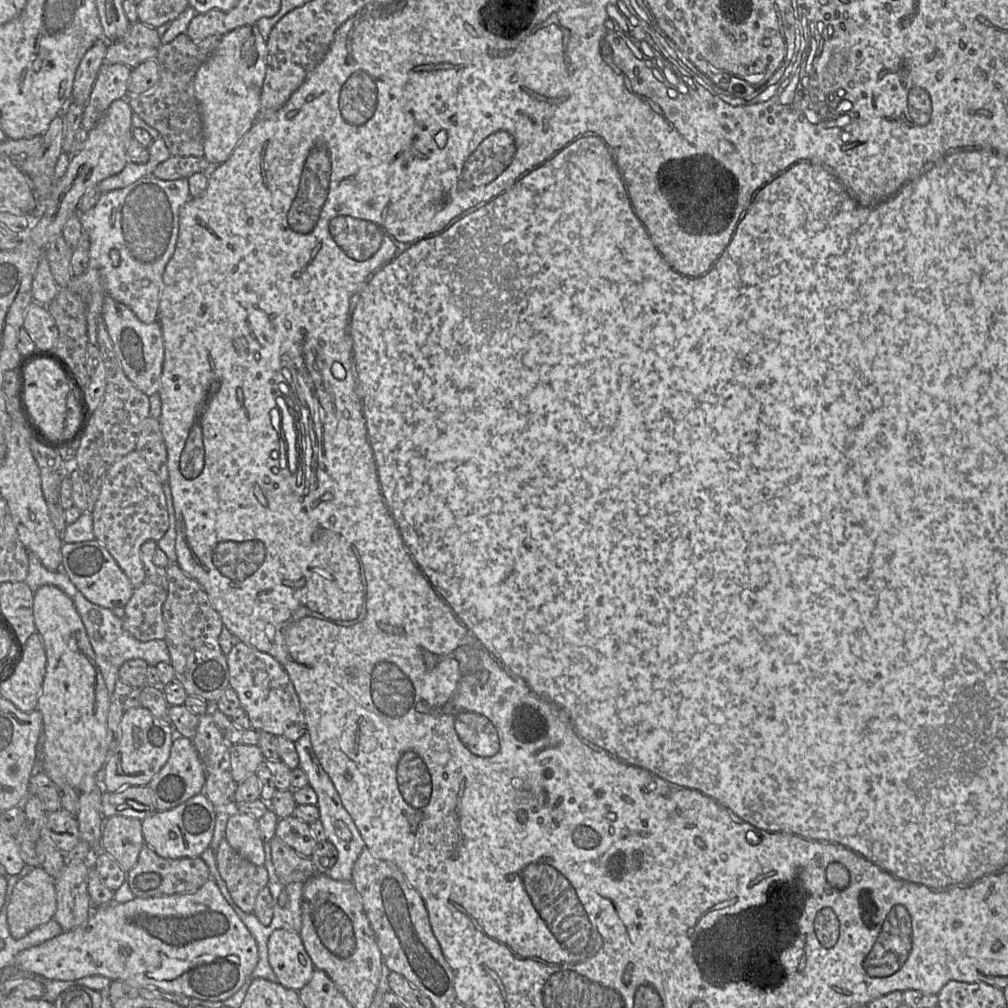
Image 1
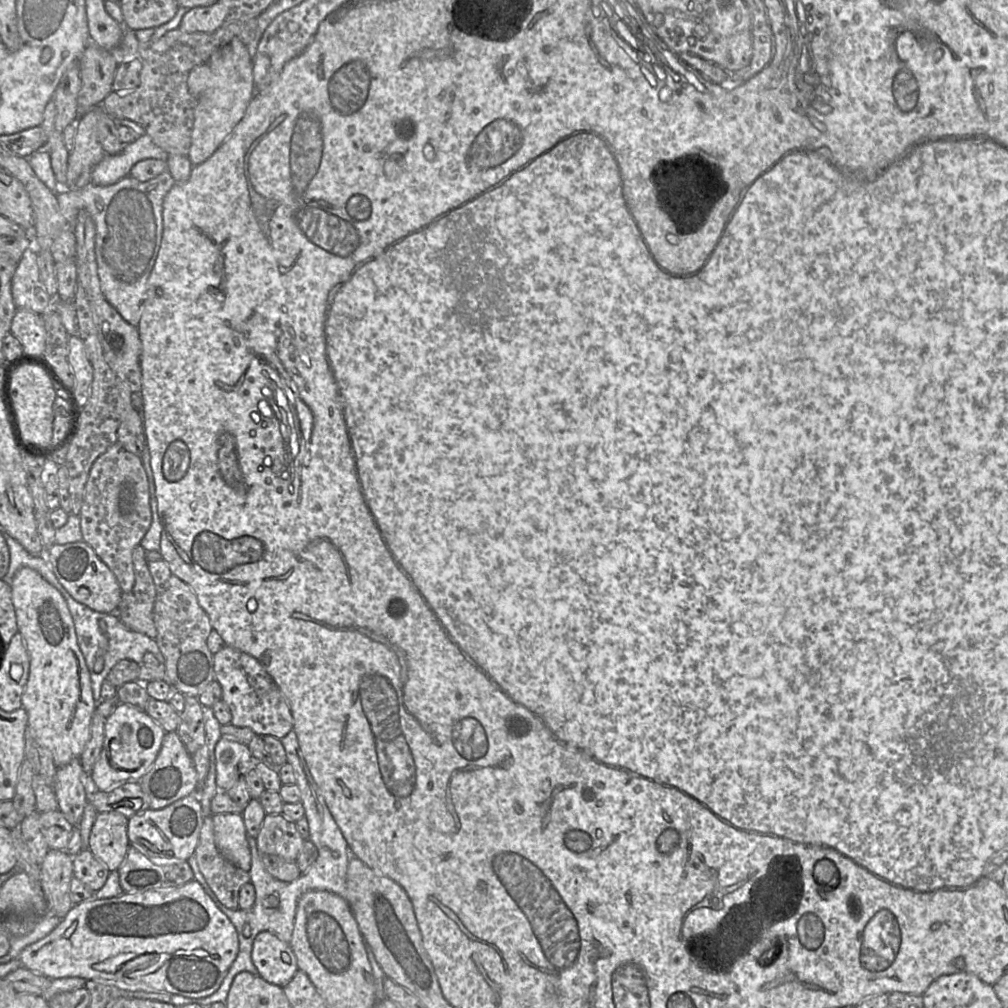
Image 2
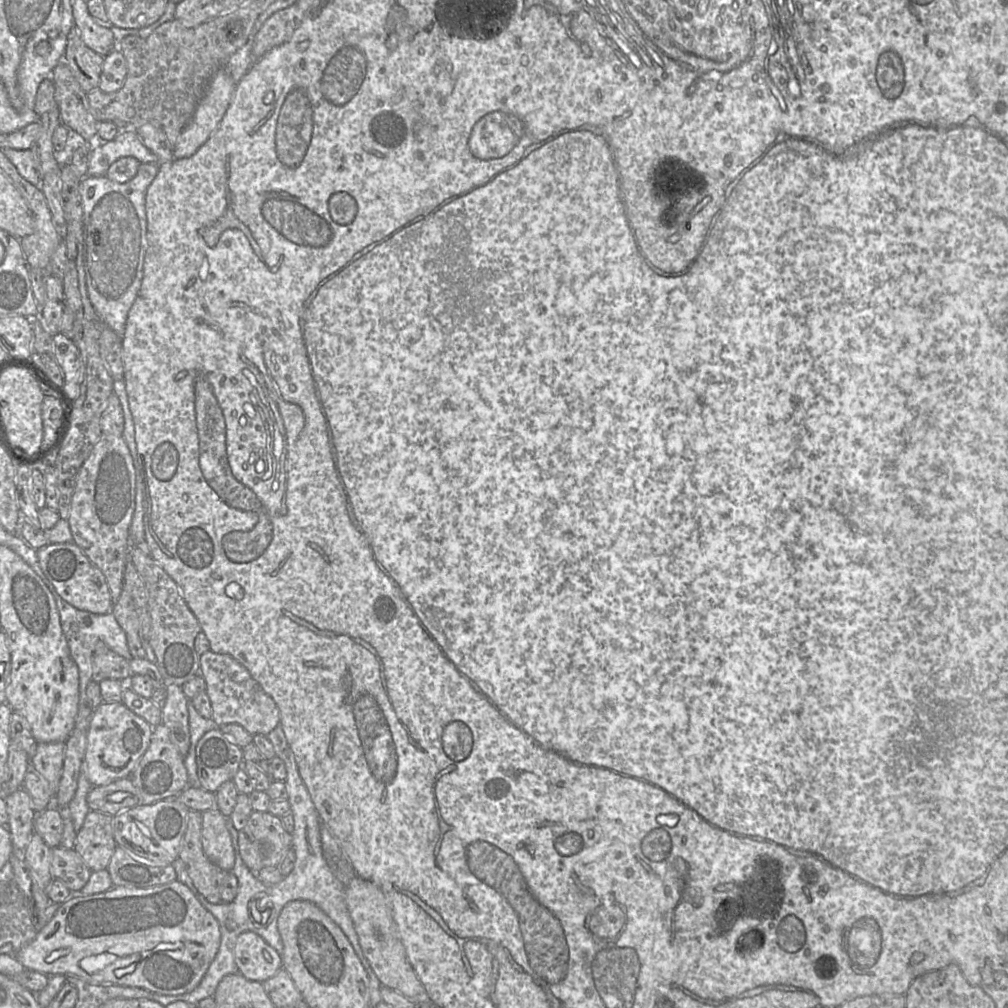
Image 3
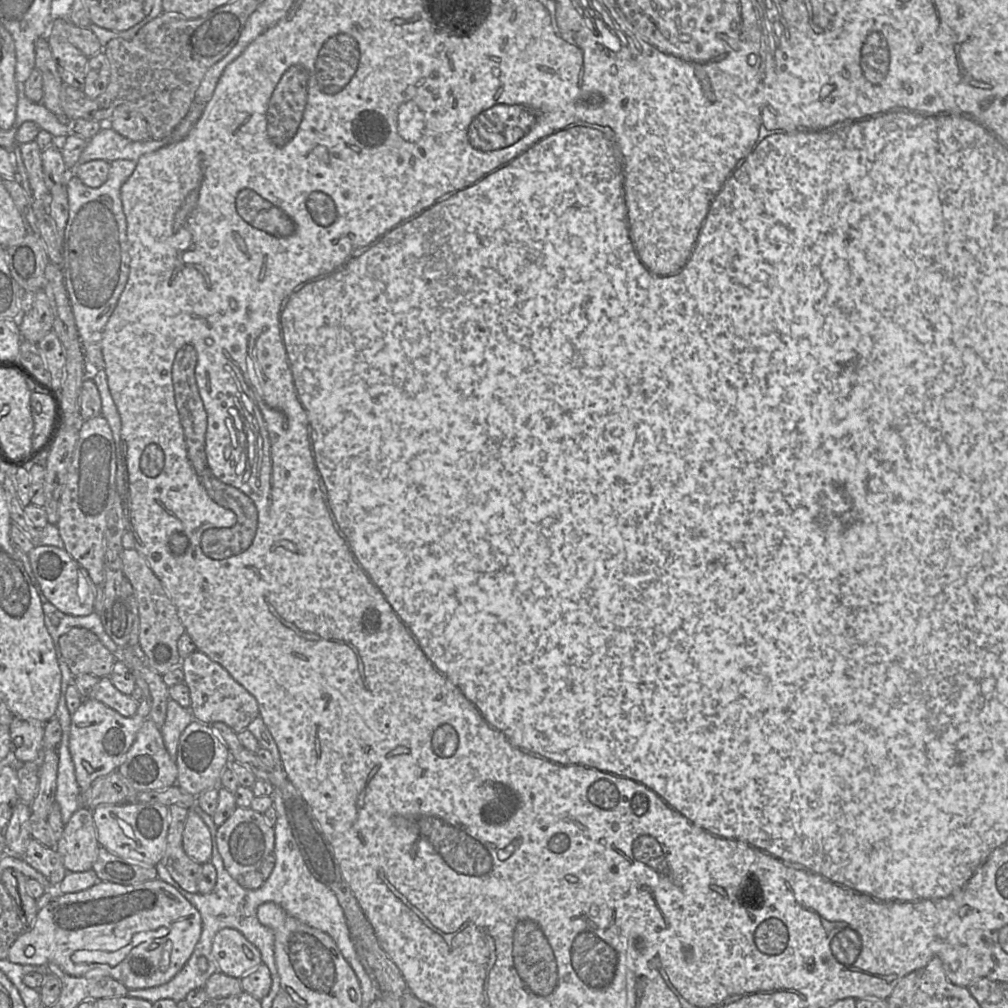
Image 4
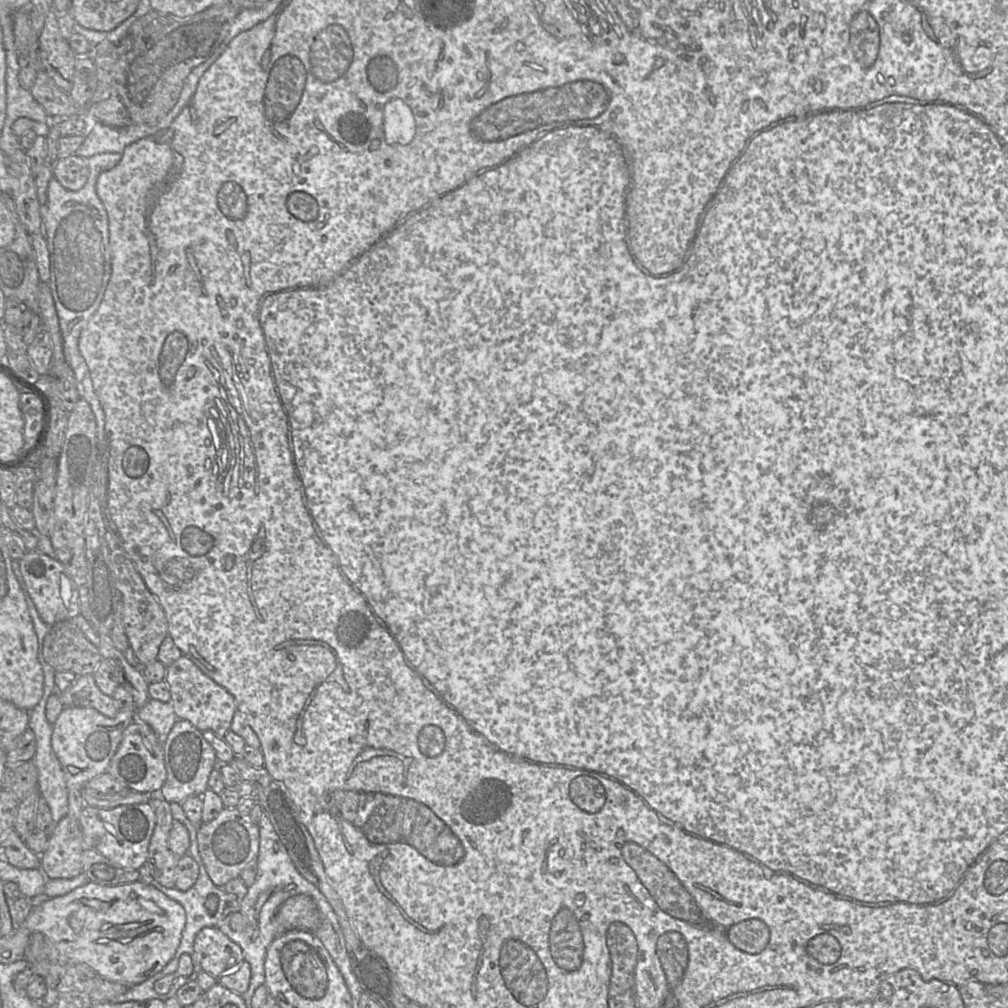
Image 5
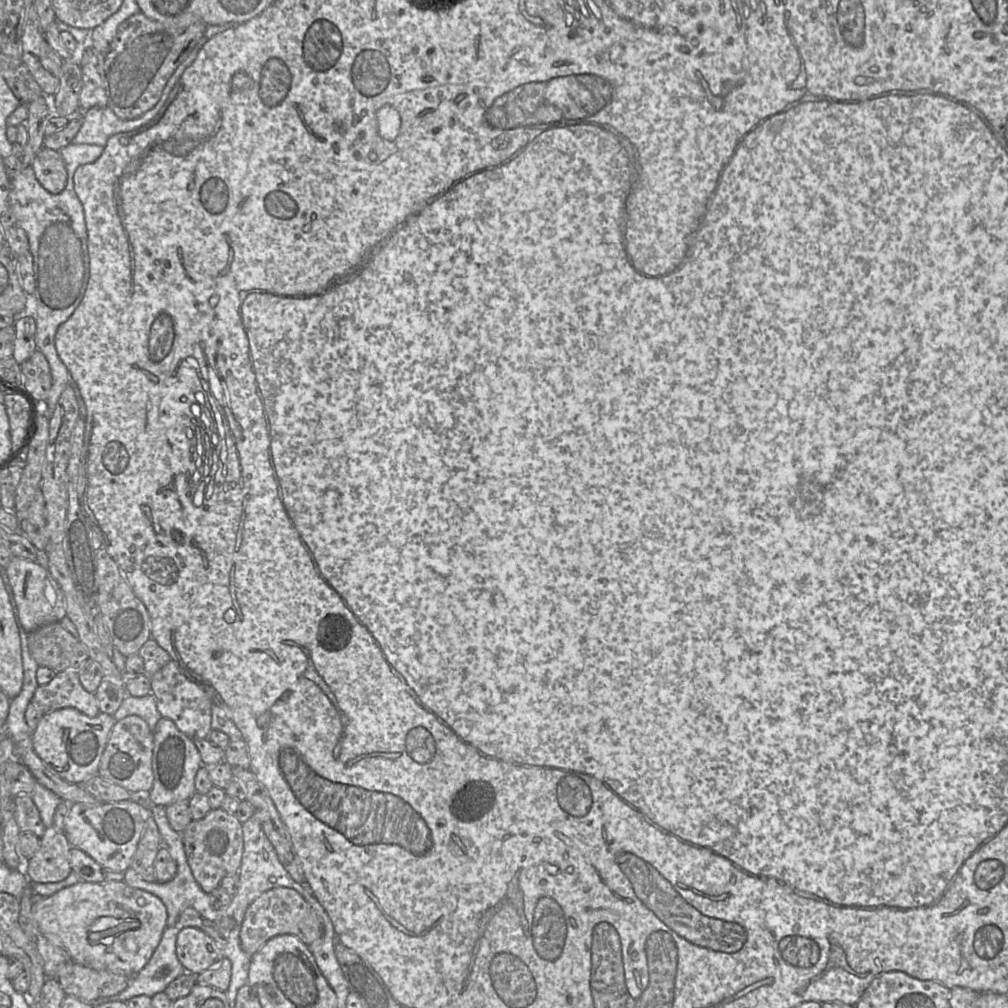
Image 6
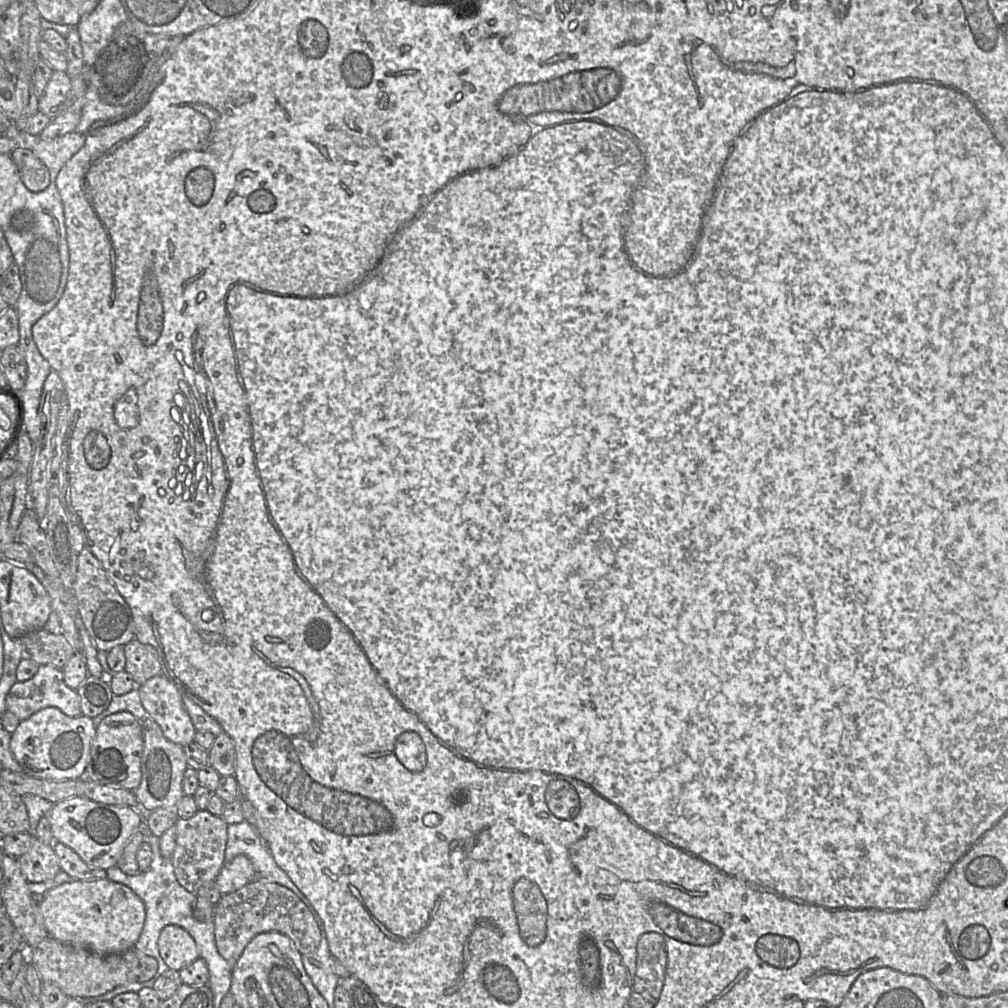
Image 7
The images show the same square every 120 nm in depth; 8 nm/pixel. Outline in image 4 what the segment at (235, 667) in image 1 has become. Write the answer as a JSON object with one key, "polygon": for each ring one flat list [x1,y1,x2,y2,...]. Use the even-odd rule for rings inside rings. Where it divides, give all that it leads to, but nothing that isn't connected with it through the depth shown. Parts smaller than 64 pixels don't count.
{"polygon":[[194,651,183,659,182,671,184,684,189,688,190,712,195,720,212,726,224,723,236,733,247,730,249,724,260,717,259,706,255,697,239,684,220,664,206,654]]}

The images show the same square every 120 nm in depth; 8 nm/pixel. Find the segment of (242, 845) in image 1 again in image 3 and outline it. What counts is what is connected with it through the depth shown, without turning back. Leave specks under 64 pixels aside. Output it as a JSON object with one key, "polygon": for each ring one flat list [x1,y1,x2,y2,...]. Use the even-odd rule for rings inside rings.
{"polygon":[[219,811,203,812,202,847,208,859,218,867,230,871,236,861,236,850,229,830,229,818]]}

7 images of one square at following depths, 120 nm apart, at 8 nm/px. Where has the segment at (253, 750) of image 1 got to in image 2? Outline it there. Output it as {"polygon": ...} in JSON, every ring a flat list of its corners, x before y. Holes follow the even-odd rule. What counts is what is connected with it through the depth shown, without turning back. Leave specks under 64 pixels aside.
{"polygon":[[222,737,217,742,211,761,215,766,216,786,227,791,253,767,255,761,247,745,234,739]]}

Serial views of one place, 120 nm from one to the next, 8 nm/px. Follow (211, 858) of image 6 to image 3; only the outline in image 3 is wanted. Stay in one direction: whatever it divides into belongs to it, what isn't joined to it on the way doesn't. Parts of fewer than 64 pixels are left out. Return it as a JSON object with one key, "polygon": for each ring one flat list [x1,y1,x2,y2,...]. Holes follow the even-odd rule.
{"polygon":[[253,811,247,824,241,830,236,830,230,823,229,830,236,854,251,872,278,866,292,848,292,834,283,827,280,817,268,811]]}

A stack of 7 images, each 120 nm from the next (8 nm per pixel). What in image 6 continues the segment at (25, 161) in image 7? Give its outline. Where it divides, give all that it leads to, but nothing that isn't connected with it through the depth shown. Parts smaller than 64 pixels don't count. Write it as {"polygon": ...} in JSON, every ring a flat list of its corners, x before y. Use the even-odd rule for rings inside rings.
{"polygon":[[48,148,41,149,29,167,48,192,58,194,66,187,68,173,59,151]]}

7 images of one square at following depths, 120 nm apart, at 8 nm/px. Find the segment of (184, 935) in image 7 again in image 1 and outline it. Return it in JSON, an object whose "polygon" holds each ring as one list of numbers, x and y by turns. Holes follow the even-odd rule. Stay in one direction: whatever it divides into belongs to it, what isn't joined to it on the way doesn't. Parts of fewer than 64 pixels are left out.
{"polygon":[[285,929,272,932,268,939,268,962,277,983,295,991,301,990,315,970,299,933]]}

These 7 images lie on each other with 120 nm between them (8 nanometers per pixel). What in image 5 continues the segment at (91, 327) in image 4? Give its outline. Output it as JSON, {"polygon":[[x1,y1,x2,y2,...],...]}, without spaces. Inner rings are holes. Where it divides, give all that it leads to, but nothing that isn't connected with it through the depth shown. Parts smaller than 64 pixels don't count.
{"polygon":[[101,153,87,158,89,177,80,190,67,190,52,178,47,189,47,203,40,208,50,259,47,285,59,319,65,360,74,372,77,383,85,376,90,376,79,350,79,337,99,308,112,273,108,216,97,195,96,182,100,173,114,168,120,162,121,156,118,153]]}

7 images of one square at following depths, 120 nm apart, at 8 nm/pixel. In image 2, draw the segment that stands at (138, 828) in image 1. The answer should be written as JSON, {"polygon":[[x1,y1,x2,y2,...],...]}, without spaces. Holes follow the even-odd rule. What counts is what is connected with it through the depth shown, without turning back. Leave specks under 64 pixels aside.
{"polygon":[[98,813,92,826,87,849,111,871,117,871,131,847,125,816]]}

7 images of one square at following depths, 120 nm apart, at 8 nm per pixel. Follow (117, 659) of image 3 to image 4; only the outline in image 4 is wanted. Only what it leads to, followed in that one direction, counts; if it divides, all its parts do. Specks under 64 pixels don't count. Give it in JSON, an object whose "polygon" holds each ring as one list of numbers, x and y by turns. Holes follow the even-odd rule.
{"polygon":[[82,627,63,634,58,640,57,652,74,676,90,674,109,678,117,660,93,632]]}

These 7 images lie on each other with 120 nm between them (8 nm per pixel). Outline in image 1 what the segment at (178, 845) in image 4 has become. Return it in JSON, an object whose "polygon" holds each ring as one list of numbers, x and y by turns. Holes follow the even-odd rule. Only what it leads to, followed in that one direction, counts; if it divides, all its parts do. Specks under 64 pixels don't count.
{"polygon":[[227,841,215,851,215,861,233,902,245,913,253,913,256,898,269,881,267,869,243,858]]}

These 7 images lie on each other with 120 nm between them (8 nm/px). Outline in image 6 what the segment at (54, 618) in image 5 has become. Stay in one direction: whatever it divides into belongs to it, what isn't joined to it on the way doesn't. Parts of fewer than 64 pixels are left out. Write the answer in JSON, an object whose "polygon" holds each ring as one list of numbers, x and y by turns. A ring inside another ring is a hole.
{"polygon":[[14,557,6,567,5,573,17,609,20,632,21,630,30,632,66,617,64,594,48,569,28,559]]}

